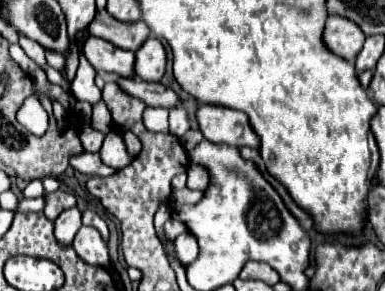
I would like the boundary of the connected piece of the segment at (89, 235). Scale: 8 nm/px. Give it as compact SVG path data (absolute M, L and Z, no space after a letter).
M81 226L75 236L73 246L75 246L77 256L81 256L81 260L85 260L87 264L101 266L101 268L111 266L107 242L101 238L99 230L95 230L91 226Z

